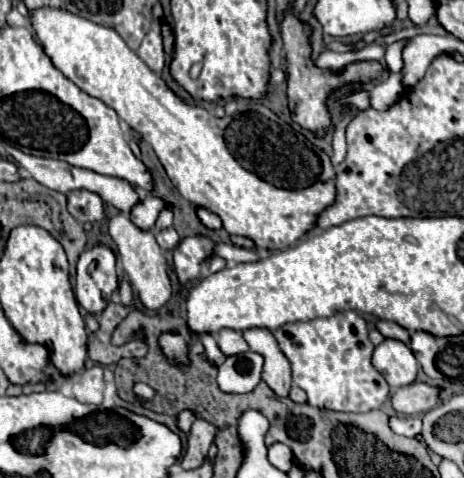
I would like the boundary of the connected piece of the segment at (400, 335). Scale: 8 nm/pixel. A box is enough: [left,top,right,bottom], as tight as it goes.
[376,320,410,342]

